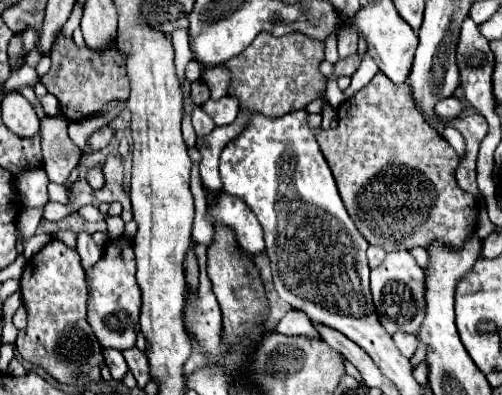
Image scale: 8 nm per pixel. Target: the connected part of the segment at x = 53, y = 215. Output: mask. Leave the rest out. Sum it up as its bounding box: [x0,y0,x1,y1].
[44,203,68,221]

